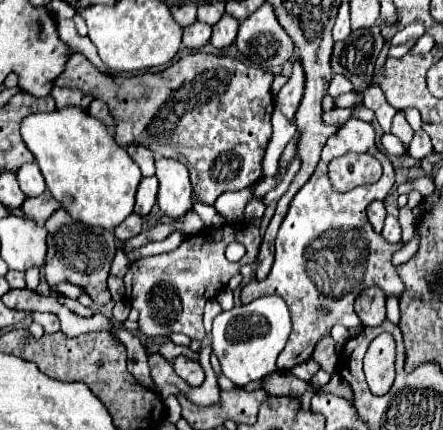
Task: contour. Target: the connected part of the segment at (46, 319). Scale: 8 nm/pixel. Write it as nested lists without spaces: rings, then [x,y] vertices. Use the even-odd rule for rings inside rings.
[[[33,312],[33,318],[35,318],[35,322],[39,322],[39,324],[45,328],[45,332],[47,332],[47,334],[49,334],[49,332],[59,330],[59,318],[57,318],[55,314],[41,314],[41,312]]]

